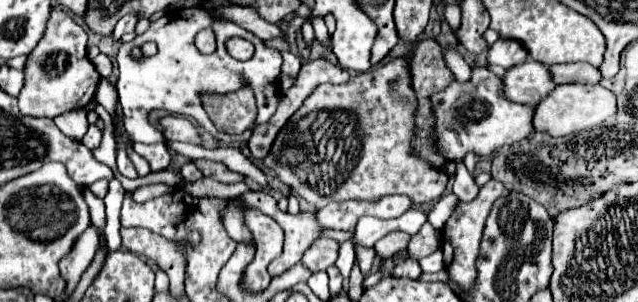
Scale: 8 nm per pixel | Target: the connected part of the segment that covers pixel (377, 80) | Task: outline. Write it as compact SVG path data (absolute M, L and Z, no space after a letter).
M394 59L392 63L366 71L362 75L354 75L342 85L320 85L302 107L290 117L290 123L282 127L276 141L270 147L270 155L262 159L264 167L276 171L278 179L296 189L296 195L304 197L316 209L326 207L330 201L348 201L348 199L378 199L384 195L406 195L412 201L412 207L430 203L432 199L440 199L446 189L448 177L444 171L422 163L410 151L412 127L414 127L414 111L416 97L410 87L406 59Z

